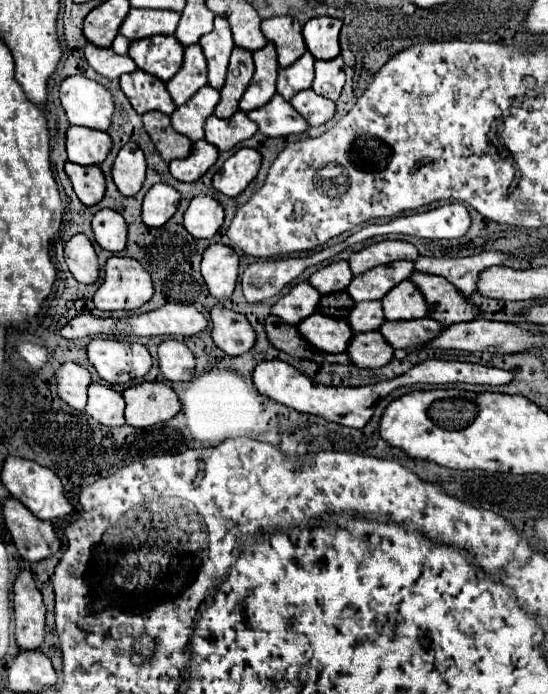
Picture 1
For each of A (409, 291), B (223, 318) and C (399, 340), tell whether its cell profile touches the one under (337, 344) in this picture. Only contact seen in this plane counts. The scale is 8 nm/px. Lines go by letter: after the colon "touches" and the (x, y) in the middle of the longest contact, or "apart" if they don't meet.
A: apart
B: apart
C: apart

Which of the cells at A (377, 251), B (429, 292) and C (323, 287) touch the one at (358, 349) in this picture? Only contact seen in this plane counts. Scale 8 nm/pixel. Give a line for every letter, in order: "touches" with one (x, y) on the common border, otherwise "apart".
A: apart
B: apart
C: apart

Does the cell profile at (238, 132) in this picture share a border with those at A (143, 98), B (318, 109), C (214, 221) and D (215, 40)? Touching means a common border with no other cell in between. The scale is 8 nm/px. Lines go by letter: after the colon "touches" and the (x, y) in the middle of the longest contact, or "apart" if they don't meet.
A: apart
B: apart
C: apart
D: apart

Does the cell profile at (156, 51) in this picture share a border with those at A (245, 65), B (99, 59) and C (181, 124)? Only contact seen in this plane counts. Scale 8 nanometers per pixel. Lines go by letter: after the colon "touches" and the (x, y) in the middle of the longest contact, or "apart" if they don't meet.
A: apart
B: touches (132, 60)
C: apart

